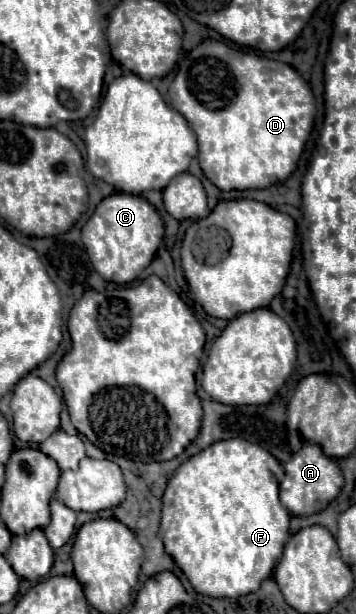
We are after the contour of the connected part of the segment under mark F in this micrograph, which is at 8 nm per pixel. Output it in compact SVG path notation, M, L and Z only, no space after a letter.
M243 438L219 440L183 462L167 482L161 516L165 552L183 570L195 592L213 598L239 598L257 592L261 582L271 576L289 538L291 518L279 499L279 484L285 475L284 469L279 476L273 476L271 470L267 470L271 456L259 444Z

